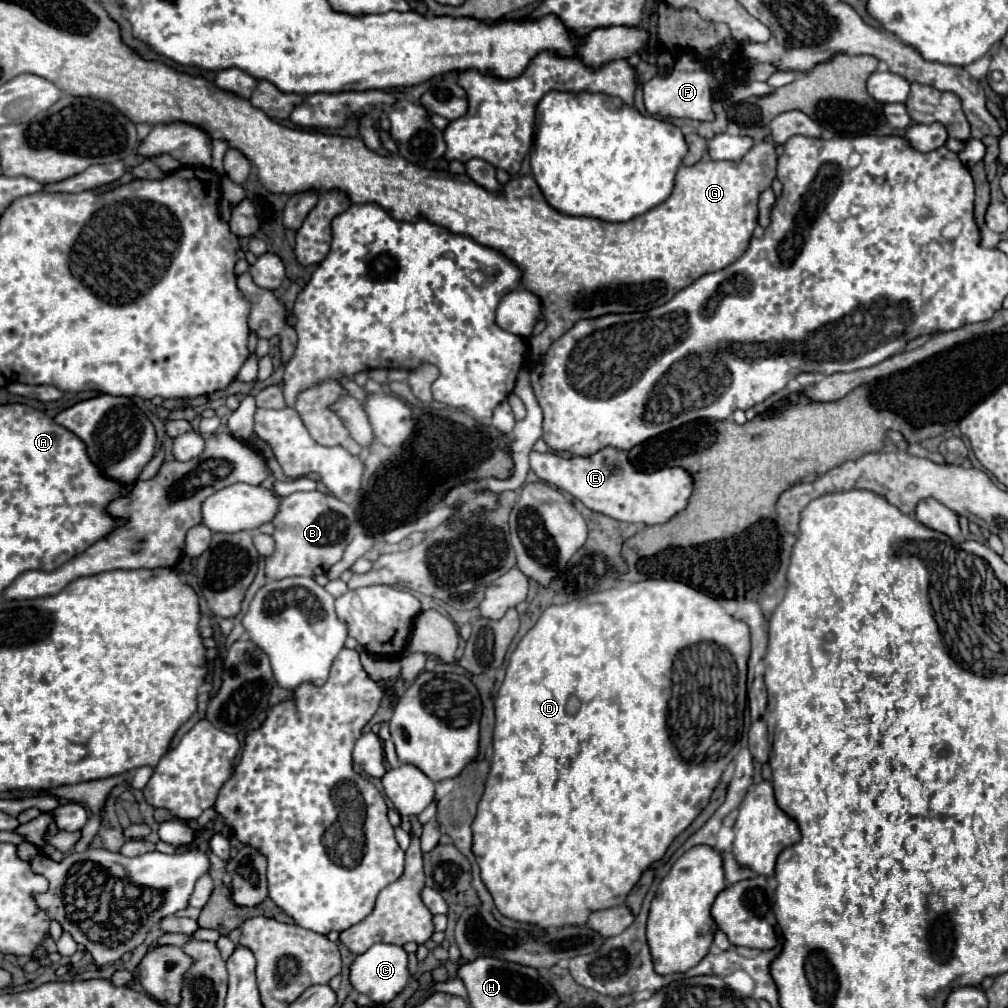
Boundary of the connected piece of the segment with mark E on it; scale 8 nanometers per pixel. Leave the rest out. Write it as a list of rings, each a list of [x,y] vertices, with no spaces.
[[[604,447],[588,457],[574,455],[570,459],[550,453],[530,453],[532,471],[546,483],[564,489],[574,499],[582,501],[588,509],[598,511],[606,517],[636,525],[662,525],[674,515],[682,513],[694,493],[694,475],[682,467],[664,467],[654,473],[638,471],[628,459],[626,451],[616,447]]]

